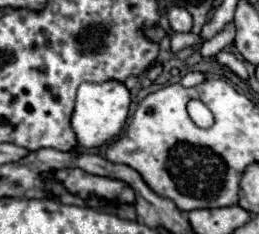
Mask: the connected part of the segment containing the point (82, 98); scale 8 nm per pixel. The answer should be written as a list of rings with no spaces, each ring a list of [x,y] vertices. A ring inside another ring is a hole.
[[[108,80],[102,84],[92,84],[92,82],[80,84],[76,96],[76,108],[72,114],[72,128],[76,132],[78,144],[84,148],[94,148],[118,136],[118,132],[126,122],[128,106],[130,106],[130,90],[122,82]]]

